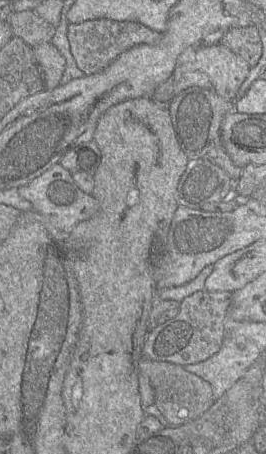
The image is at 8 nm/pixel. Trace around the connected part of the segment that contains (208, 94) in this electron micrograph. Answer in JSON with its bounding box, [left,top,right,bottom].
[166,87,242,182]

